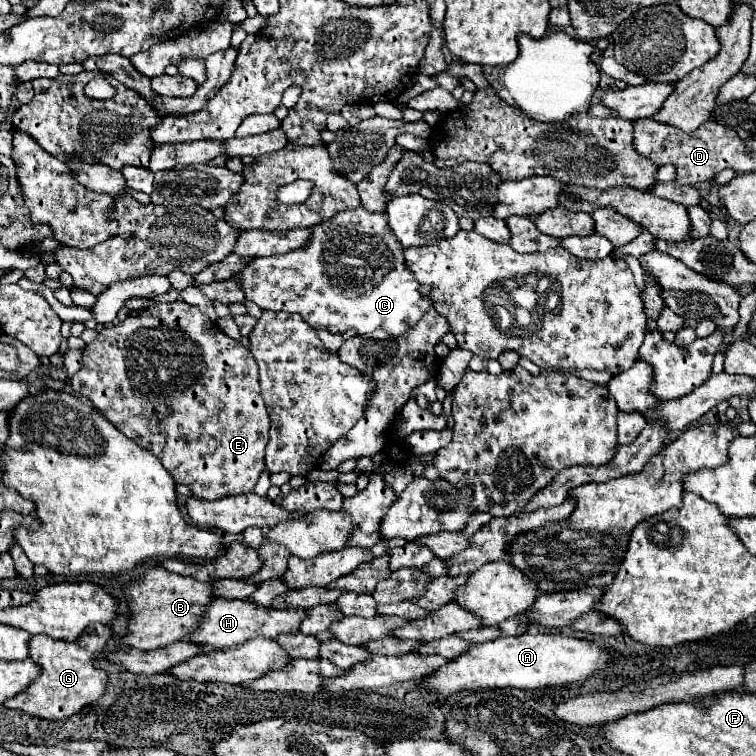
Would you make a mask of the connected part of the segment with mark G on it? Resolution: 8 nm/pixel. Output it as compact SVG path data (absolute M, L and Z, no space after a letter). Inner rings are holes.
M101 623L91 625L85 631L85 637L75 643L45 635L33 635L33 641L29 645L31 659L43 667L43 673L41 677L37 677L37 681L33 681L33 685L29 685L29 689L25 689L25 693L19 693L17 697L13 697L13 701L7 701L5 707L21 709L23 713L41 719L65 719L79 713L79 709L83 709L85 705L95 703L107 689L107 671L97 667L97 659L103 655L107 639L111 637L113 631Z

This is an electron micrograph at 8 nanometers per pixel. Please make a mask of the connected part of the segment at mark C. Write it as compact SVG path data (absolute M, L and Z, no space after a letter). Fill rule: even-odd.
M357 207L337 213L337 217L313 227L313 237L305 249L285 255L257 257L249 261L237 279L245 287L247 299L255 301L261 309L299 313L313 329L327 327L337 333L355 329L357 335L369 335L381 327L391 335L401 335L433 307L433 299L419 293L419 283L413 277L413 271L405 265L403 251L403 245L387 225L385 213L369 213L365 207Z

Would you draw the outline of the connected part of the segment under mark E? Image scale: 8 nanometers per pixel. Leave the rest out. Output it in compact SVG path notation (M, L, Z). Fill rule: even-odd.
M185 301L175 303L157 303L153 309L133 311L127 315L125 321L105 325L97 339L91 341L83 349L83 367L71 377L71 385L77 395L87 397L97 411L101 411L117 429L121 429L129 439L133 439L143 449L151 451L155 457L161 459L163 467L173 475L173 479L181 485L187 485L195 497L199 499L219 499L233 493L251 493L261 471L265 469L265 447L269 441L269 415L263 405L263 397L259 391L257 381L257 361L253 359L253 353L243 347L237 339L231 339L225 335L215 321L211 321L205 313L199 311L199 307L193 307Z

